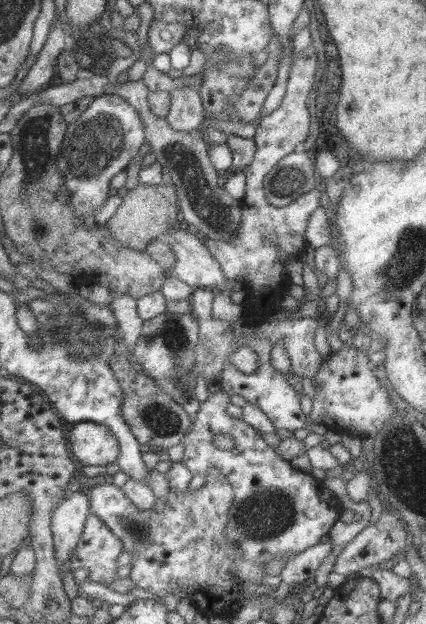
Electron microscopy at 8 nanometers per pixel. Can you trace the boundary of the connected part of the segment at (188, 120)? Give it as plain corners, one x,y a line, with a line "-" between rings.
179,87
169,92
169,95
169,113
162,121
176,132
197,130
206,119
200,93
191,87

